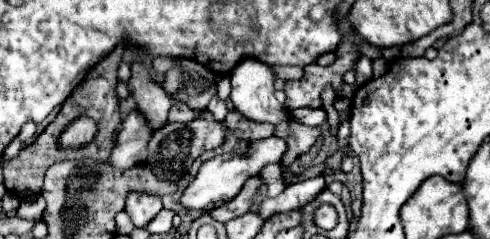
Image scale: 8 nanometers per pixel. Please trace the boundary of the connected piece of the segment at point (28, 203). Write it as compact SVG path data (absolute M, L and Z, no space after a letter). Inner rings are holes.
M36 196L32 200L24 200L18 208L20 218L40 218L42 212L46 210L46 200L42 196Z

